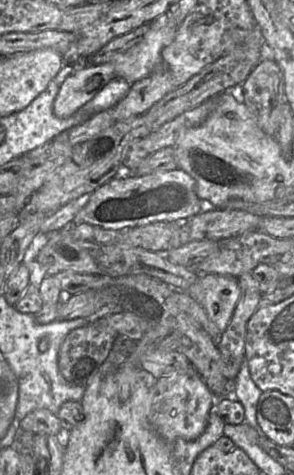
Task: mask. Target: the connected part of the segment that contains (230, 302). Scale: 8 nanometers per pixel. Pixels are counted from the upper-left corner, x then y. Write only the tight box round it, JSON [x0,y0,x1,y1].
[187,273,240,331]

